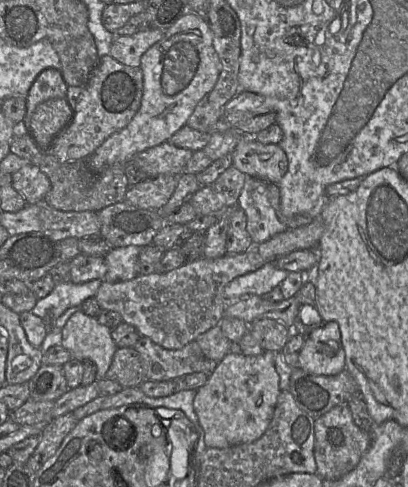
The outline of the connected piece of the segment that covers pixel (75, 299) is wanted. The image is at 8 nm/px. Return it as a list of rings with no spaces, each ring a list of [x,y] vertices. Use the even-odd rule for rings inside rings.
[[[100,279],[82,284],[71,281],[60,283],[46,297],[38,299],[30,312],[40,317],[50,328],[67,309],[80,306],[87,298],[93,298],[101,283]]]

